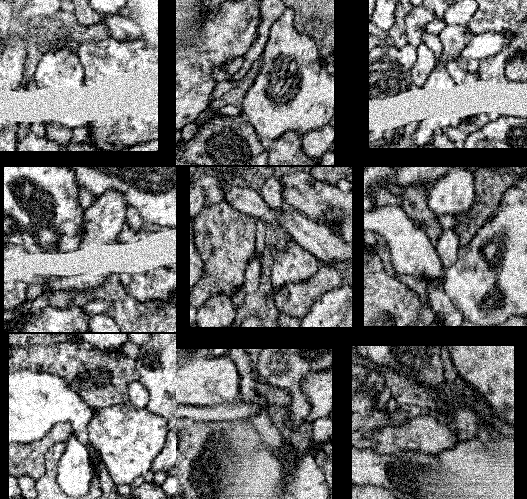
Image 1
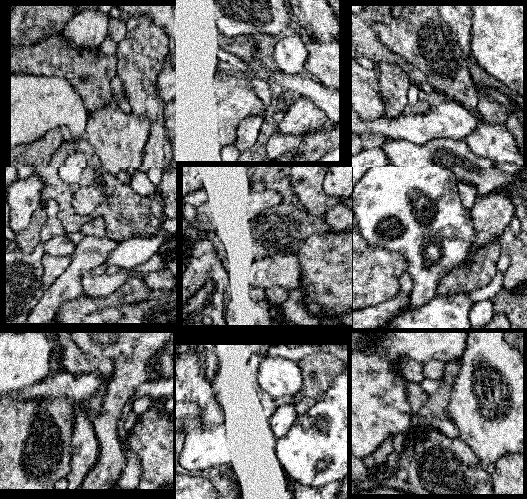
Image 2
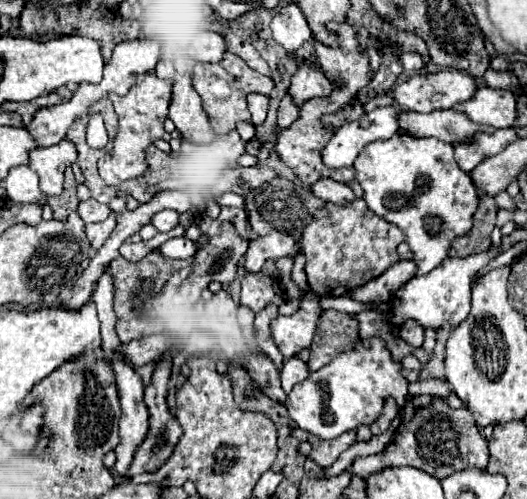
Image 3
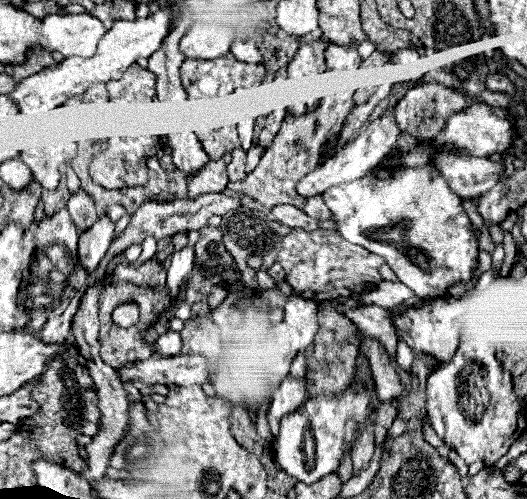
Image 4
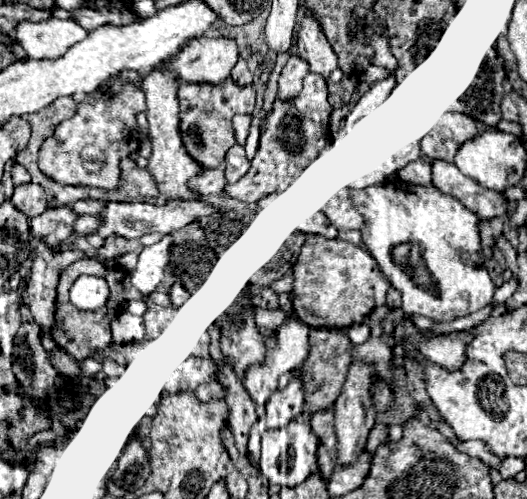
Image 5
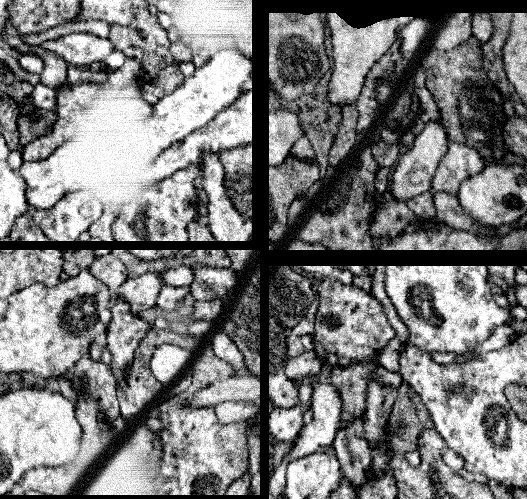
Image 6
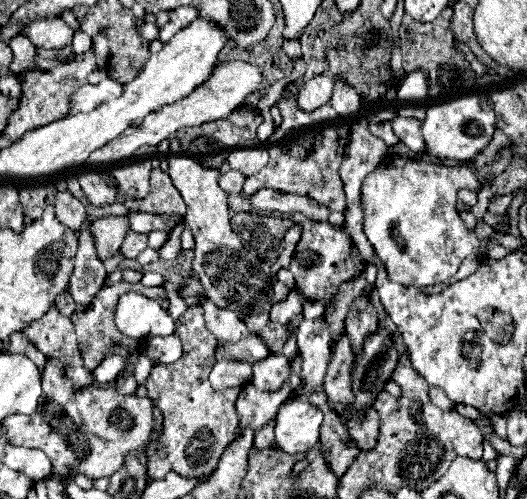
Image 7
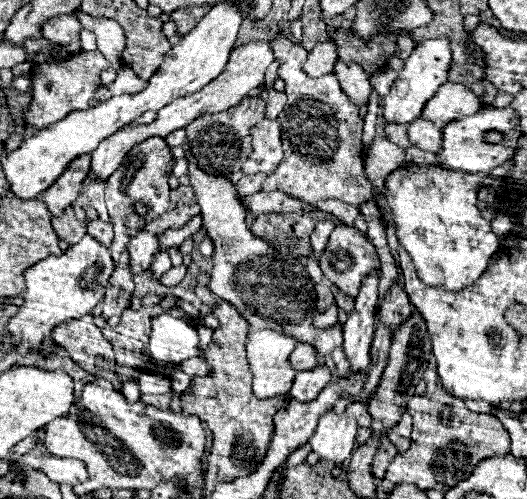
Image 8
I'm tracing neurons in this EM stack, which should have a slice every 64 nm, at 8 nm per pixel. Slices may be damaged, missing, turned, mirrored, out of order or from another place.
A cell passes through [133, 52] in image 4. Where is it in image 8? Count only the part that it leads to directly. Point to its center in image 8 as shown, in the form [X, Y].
[203, 56]

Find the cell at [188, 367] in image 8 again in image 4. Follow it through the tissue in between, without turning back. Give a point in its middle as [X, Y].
[168, 346]

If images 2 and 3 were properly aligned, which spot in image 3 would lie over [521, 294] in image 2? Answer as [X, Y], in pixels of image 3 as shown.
[518, 258]

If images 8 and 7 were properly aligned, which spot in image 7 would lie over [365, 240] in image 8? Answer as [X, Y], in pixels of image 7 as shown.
[337, 239]

